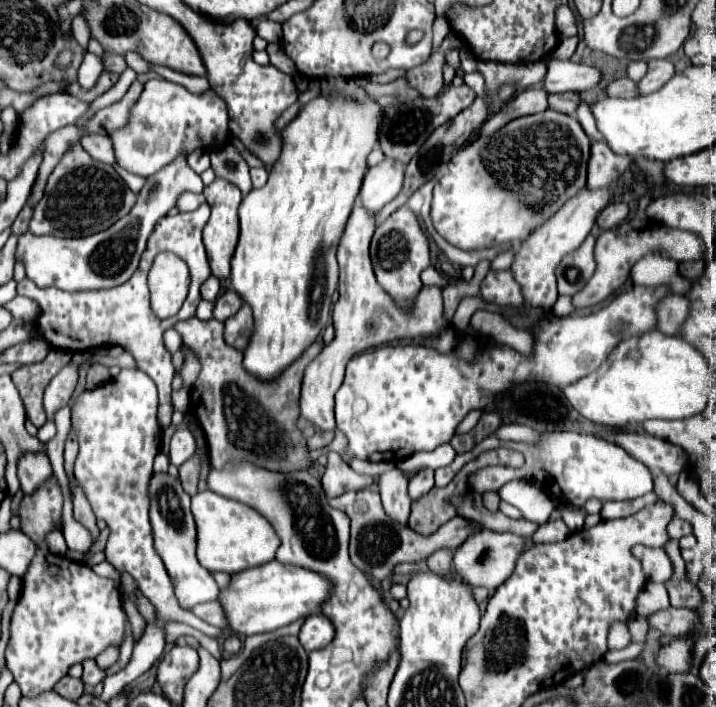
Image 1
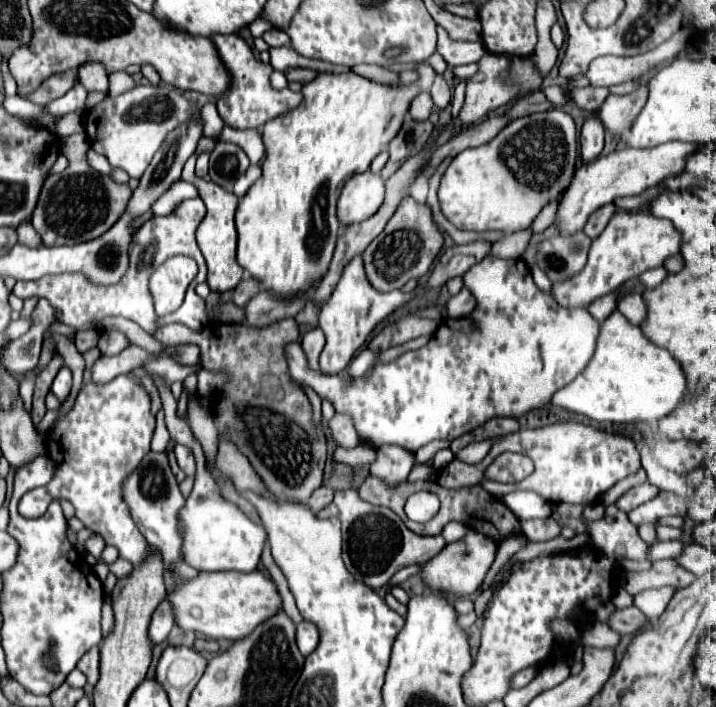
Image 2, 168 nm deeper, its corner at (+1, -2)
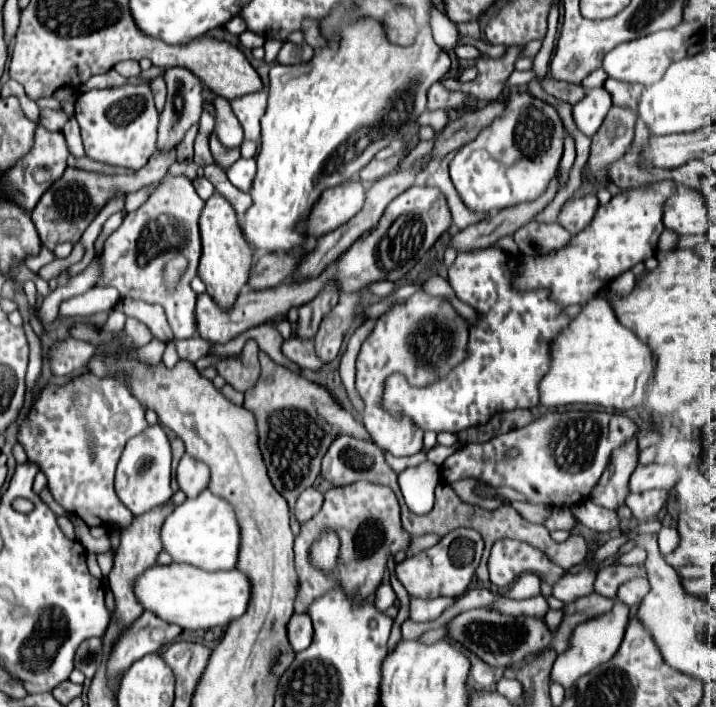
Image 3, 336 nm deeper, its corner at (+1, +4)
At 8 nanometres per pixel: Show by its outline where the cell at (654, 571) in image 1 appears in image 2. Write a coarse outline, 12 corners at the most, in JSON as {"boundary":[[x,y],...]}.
{"boundary":[[608,505],[588,523],[592,543],[608,557],[646,561],[648,545],[628,515]]}

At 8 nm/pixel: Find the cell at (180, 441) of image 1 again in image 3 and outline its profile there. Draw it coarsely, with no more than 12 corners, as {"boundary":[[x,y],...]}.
{"boundary":[[184,453],[178,485],[188,497],[208,487],[208,467]]}

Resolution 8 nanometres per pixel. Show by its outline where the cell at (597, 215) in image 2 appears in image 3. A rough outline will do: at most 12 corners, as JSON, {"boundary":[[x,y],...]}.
{"boundary":[[598,197],[568,201],[558,223],[572,235],[590,225]]}

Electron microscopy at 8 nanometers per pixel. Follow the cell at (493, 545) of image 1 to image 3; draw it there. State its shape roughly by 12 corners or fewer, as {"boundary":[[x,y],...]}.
{"boundary":[[474,529],[406,557],[396,577],[410,597],[460,597],[484,551]]}

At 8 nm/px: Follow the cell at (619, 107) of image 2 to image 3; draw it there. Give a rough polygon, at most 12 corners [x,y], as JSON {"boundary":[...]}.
{"boundary":[[612,105],[592,137],[586,167],[604,185],[606,165],[632,145],[636,111]]}

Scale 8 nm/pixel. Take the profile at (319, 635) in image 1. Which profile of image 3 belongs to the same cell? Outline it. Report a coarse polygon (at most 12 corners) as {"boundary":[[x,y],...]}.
{"boundary":[[292,615],[288,639],[294,651],[312,643],[312,621]]}

